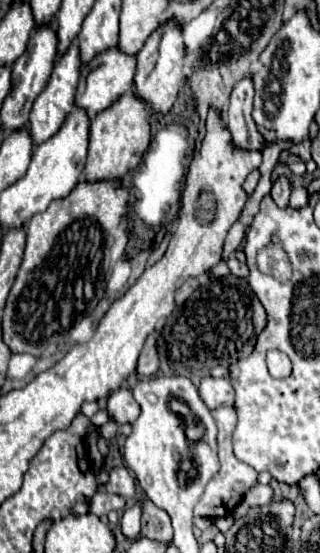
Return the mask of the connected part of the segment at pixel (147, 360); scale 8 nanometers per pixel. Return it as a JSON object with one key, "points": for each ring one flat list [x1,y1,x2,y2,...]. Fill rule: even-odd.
{"points":[[154,331,144,343,142,355,140,355,138,365,136,365,136,373,142,377,152,377,160,367,160,359,158,359,158,351,156,351,158,337,160,337,160,331]]}

